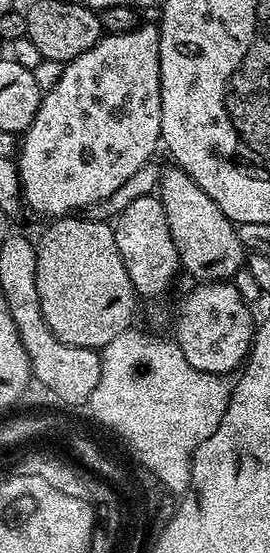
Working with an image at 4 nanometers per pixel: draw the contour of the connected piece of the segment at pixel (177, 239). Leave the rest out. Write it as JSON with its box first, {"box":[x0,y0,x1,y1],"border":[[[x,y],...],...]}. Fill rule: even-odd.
{"box":[157,165,245,283],"border":[[[168,165],[162,168],[157,188],[157,198],[165,209],[169,221],[169,233],[173,233],[173,245],[177,245],[179,265],[195,281],[217,283],[234,280],[244,266],[245,250],[239,240],[236,224],[217,209],[217,201],[189,177],[181,168]]]}

